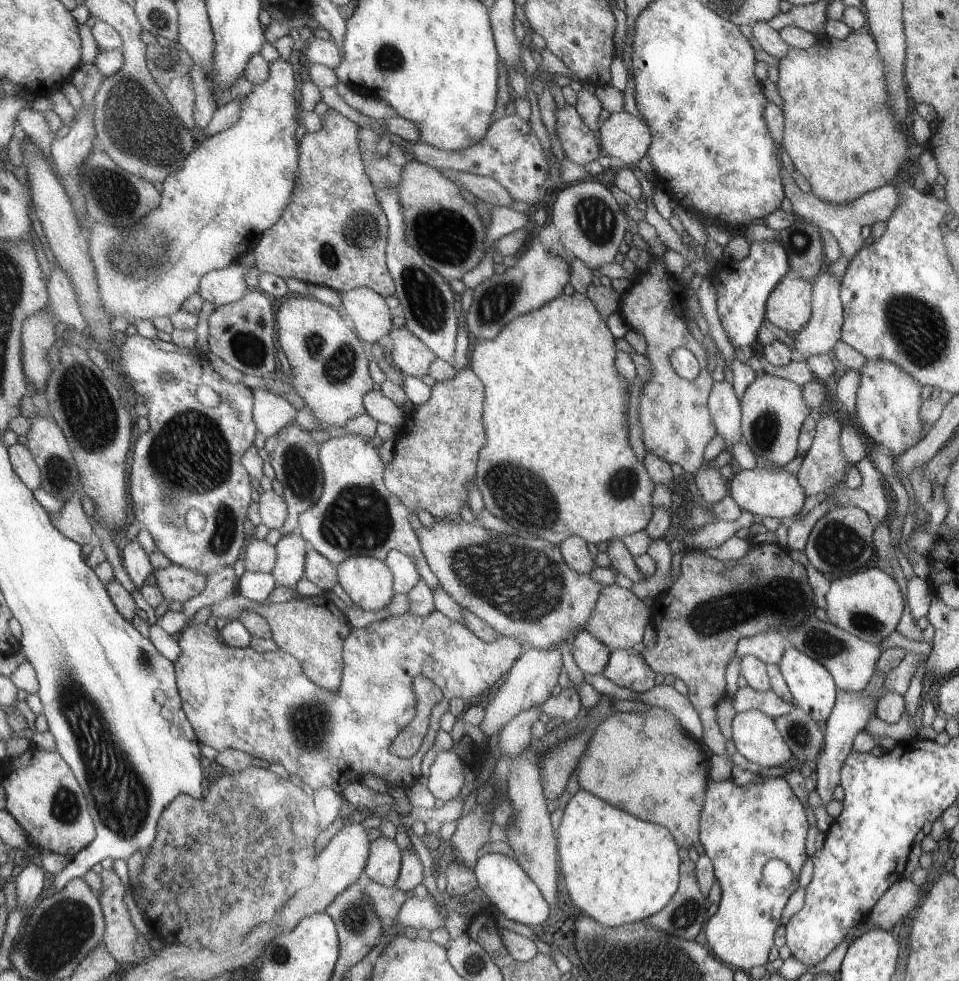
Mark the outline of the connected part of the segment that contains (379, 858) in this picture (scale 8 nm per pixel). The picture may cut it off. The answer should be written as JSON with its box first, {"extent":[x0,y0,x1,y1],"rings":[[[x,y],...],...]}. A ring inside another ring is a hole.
{"extent":[364,837,403,887],"rings":[[[378,837],[371,842],[364,879],[377,882],[385,887],[394,887],[403,866],[402,852],[394,840]]]}

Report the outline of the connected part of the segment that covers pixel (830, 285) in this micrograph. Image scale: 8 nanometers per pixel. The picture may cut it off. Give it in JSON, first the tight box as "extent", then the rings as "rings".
{"extent":[794,267,843,360],"rings":[[[826,267],[814,279],[816,284],[814,284],[815,297],[811,304],[811,320],[799,331],[794,340],[794,355],[801,356],[801,360],[830,352],[836,346],[836,342],[841,339],[841,326],[843,323],[843,306],[842,300],[840,300],[841,280],[841,278],[828,274]]]}

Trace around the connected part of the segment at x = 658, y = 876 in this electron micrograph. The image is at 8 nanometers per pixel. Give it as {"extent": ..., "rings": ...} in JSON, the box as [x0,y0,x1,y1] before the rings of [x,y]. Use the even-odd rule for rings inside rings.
{"extent":[557,789,678,927],"rings":[[[580,789],[567,803],[557,829],[557,852],[566,888],[575,906],[604,927],[619,927],[644,921],[660,912],[678,890],[678,846],[668,827],[646,822]]]}

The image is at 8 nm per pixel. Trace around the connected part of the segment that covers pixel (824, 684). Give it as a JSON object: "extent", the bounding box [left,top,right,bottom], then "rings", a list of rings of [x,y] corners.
{"extent":[778,645,838,722],"rings":[[[789,645],[780,662],[778,662],[778,668],[780,668],[782,676],[786,679],[786,684],[793,696],[793,703],[814,720],[818,722],[824,720],[826,722],[832,708],[834,708],[838,689],[835,685],[835,678],[832,678],[831,671],[816,662],[816,659],[810,658],[807,654],[802,654],[800,650],[796,650],[796,648]]]}

